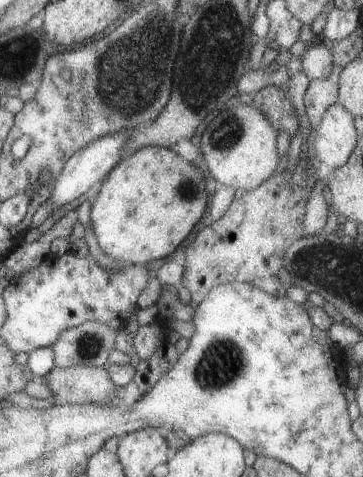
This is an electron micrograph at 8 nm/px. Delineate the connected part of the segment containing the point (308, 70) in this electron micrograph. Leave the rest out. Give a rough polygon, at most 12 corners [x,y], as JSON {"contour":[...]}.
{"contour":[[326,42],[306,44],[300,60],[308,80],[331,75],[331,49]]}

